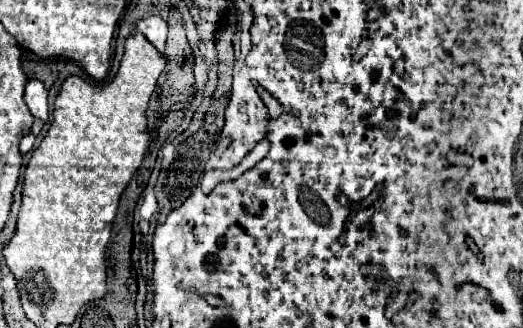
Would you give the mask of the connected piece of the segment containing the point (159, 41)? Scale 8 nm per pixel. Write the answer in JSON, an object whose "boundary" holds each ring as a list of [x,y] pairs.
{"boundary":[[[146,17],[146,19],[138,21],[136,31],[142,33],[158,51],[164,51],[168,23],[166,23],[162,17]]]}

